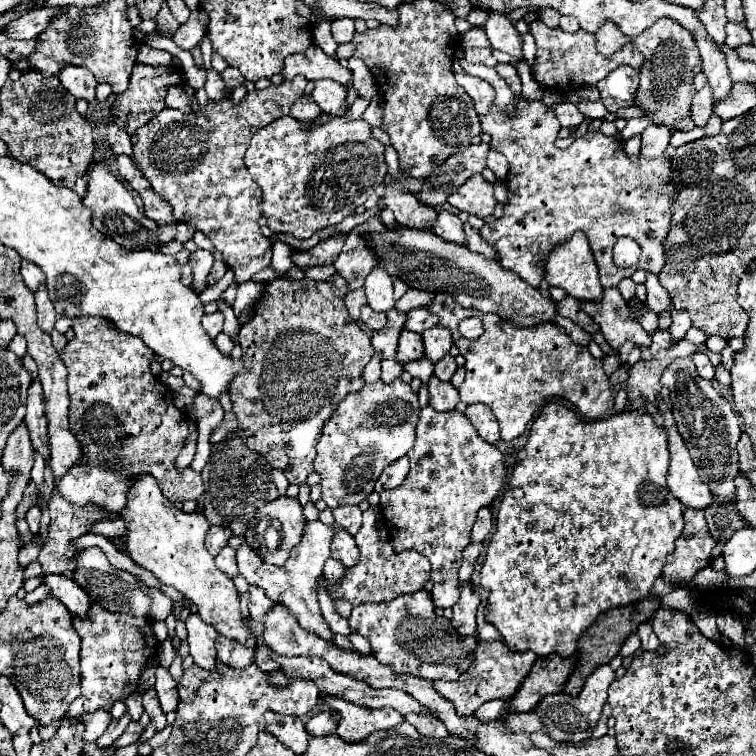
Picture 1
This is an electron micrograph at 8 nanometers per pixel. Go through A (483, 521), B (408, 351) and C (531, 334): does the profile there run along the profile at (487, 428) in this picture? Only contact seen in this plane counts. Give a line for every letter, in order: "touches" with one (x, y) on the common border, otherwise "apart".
A: apart
B: apart
C: touches (492, 414)

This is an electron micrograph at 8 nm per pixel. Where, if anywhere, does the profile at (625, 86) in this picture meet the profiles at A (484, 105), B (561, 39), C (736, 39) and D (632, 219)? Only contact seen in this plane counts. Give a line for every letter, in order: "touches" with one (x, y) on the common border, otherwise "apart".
A: apart
B: touches (616, 68)
C: apart
D: apart

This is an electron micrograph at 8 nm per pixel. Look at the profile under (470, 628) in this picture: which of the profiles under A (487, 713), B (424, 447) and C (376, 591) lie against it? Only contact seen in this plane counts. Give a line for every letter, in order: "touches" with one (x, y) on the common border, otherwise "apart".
A: apart
B: touches (459, 597)
C: apart

